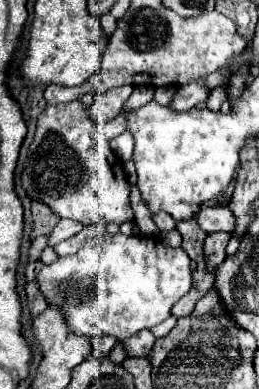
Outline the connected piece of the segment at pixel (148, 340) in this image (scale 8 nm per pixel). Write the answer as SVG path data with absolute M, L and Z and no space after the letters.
M150 329L138 331L136 335L132 335L130 339L124 341L124 345L128 349L128 355L148 355L148 351L152 351L154 343L156 343L156 337Z

